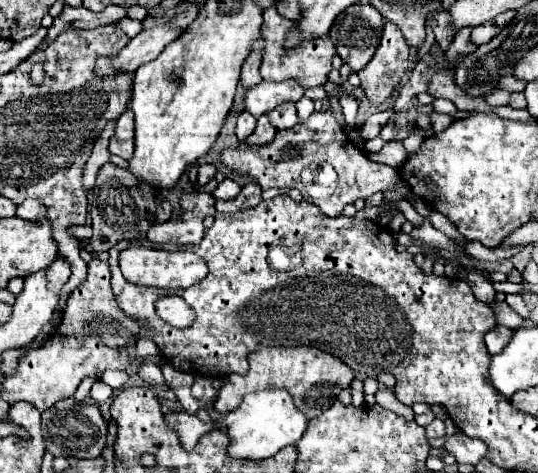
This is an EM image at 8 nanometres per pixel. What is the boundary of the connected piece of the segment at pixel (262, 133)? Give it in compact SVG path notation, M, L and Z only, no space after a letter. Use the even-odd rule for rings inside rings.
M261 115L261 117L257 119L257 127L255 127L253 135L249 135L247 143L253 143L253 145L269 143L269 141L273 141L273 137L275 137L275 131L277 131L277 129L271 125L269 117L267 117L267 115Z

